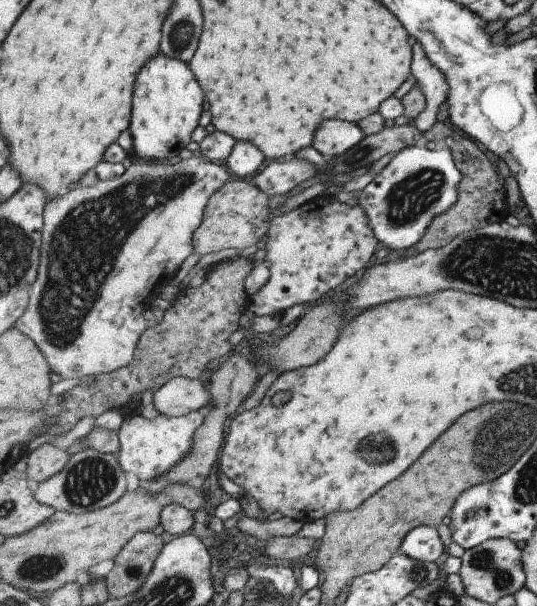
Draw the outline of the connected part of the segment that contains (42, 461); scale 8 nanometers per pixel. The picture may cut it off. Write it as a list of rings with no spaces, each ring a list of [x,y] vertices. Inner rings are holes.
[[[44,443],[27,455],[27,468],[24,476],[36,481],[38,484],[51,479],[57,473],[61,473],[71,453],[68,450],[59,449],[51,443]]]

